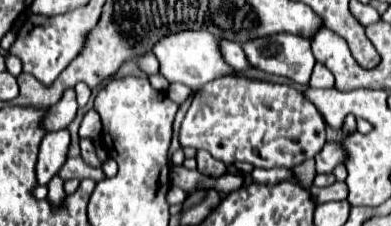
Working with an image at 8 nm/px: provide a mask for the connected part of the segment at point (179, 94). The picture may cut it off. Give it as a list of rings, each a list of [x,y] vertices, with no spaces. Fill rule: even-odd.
[[[172,83],[172,85],[168,87],[166,95],[168,95],[168,99],[172,99],[174,103],[180,105],[180,103],[186,101],[186,97],[190,95],[190,87],[184,87],[182,83]]]

